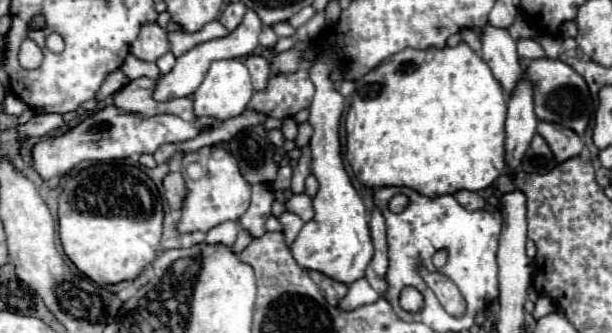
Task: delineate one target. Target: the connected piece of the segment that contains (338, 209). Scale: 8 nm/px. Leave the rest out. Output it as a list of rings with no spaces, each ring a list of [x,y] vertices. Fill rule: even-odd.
[[[326,53],[324,57],[316,59],[310,71],[310,77],[316,87],[316,95],[312,99],[310,119],[308,119],[310,125],[314,127],[314,135],[310,139],[312,175],[318,179],[320,187],[314,197],[314,219],[304,223],[290,251],[302,269],[320,271],[338,283],[352,285],[354,281],[366,275],[366,267],[374,257],[374,247],[366,221],[364,203],[356,193],[356,189],[352,187],[340,159],[338,127],[344,111],[344,97],[334,89],[334,83],[330,81],[332,65],[334,65],[334,57],[332,53]]]

